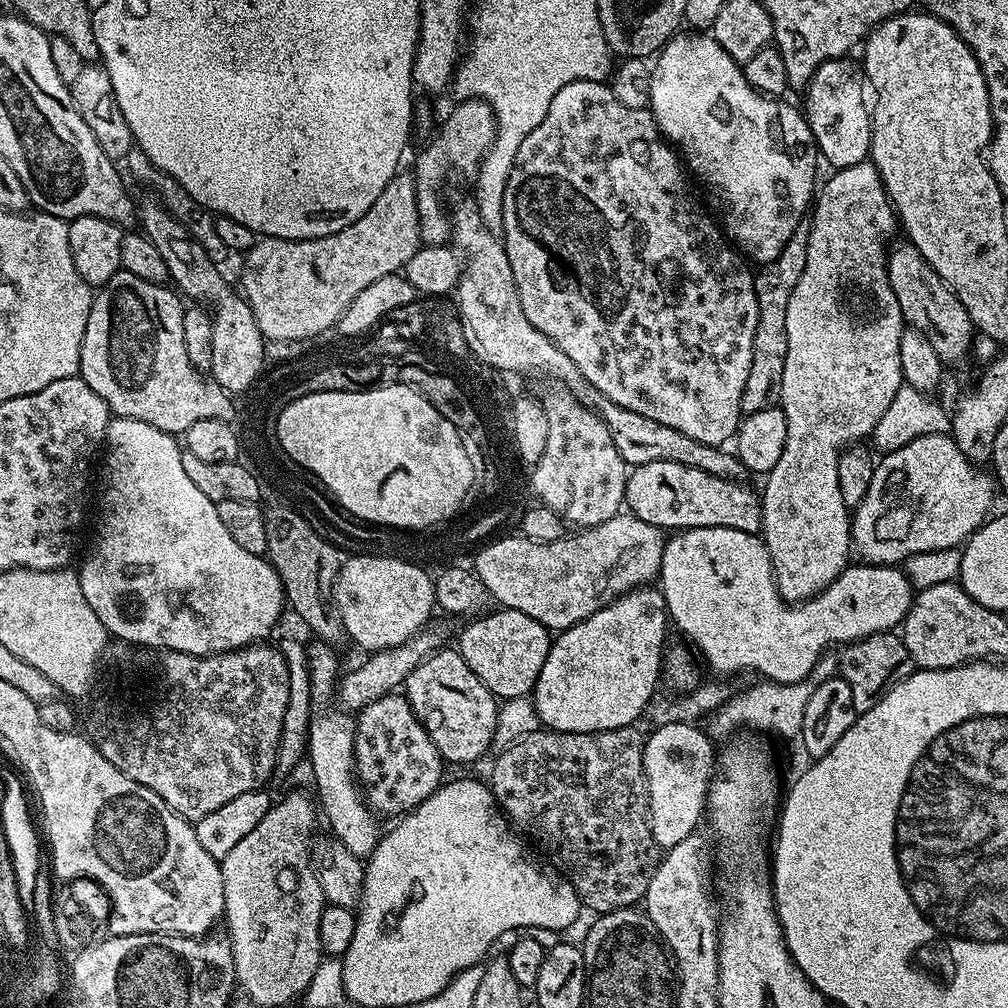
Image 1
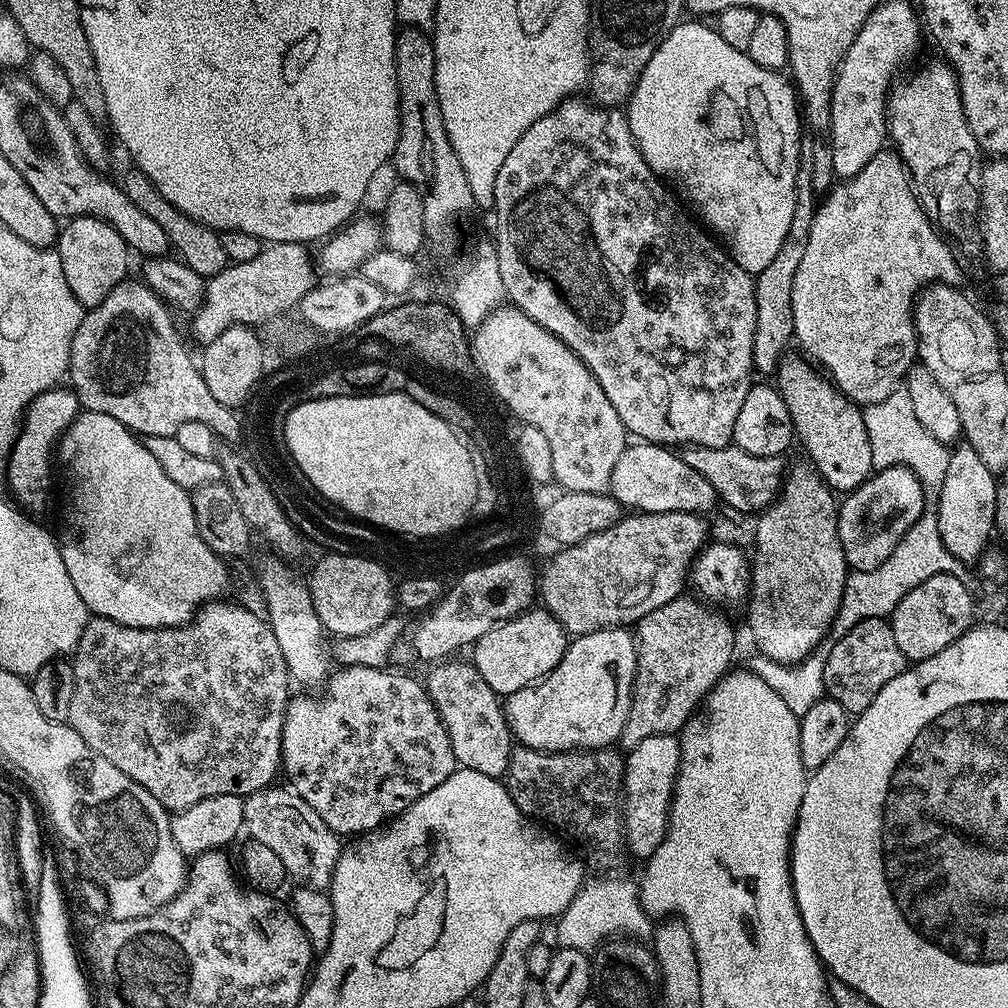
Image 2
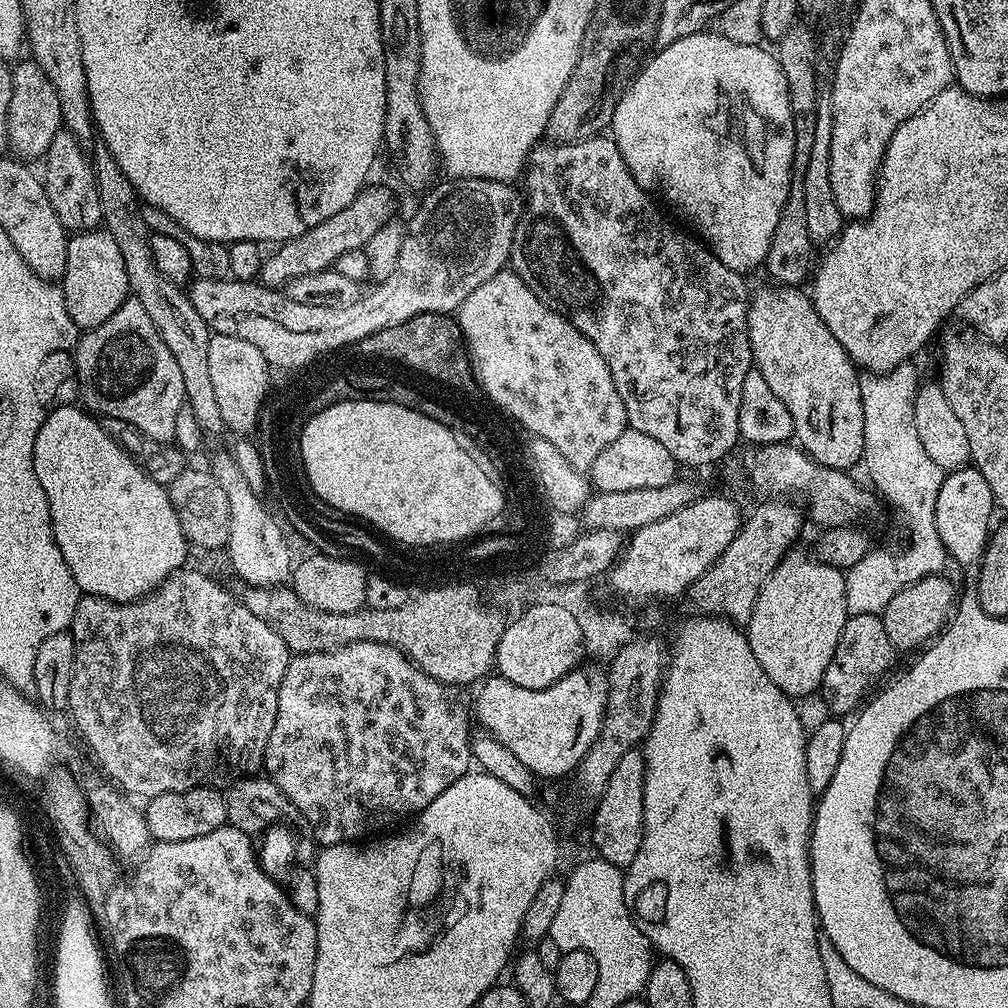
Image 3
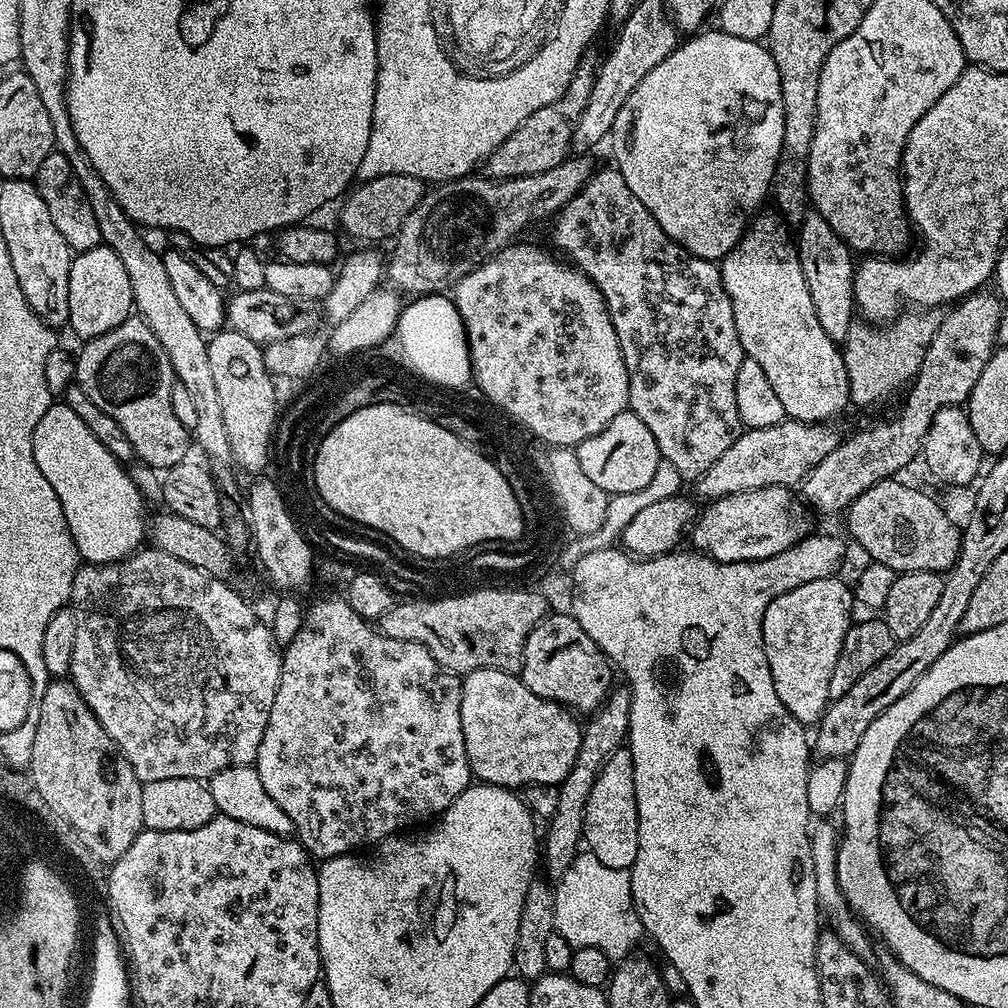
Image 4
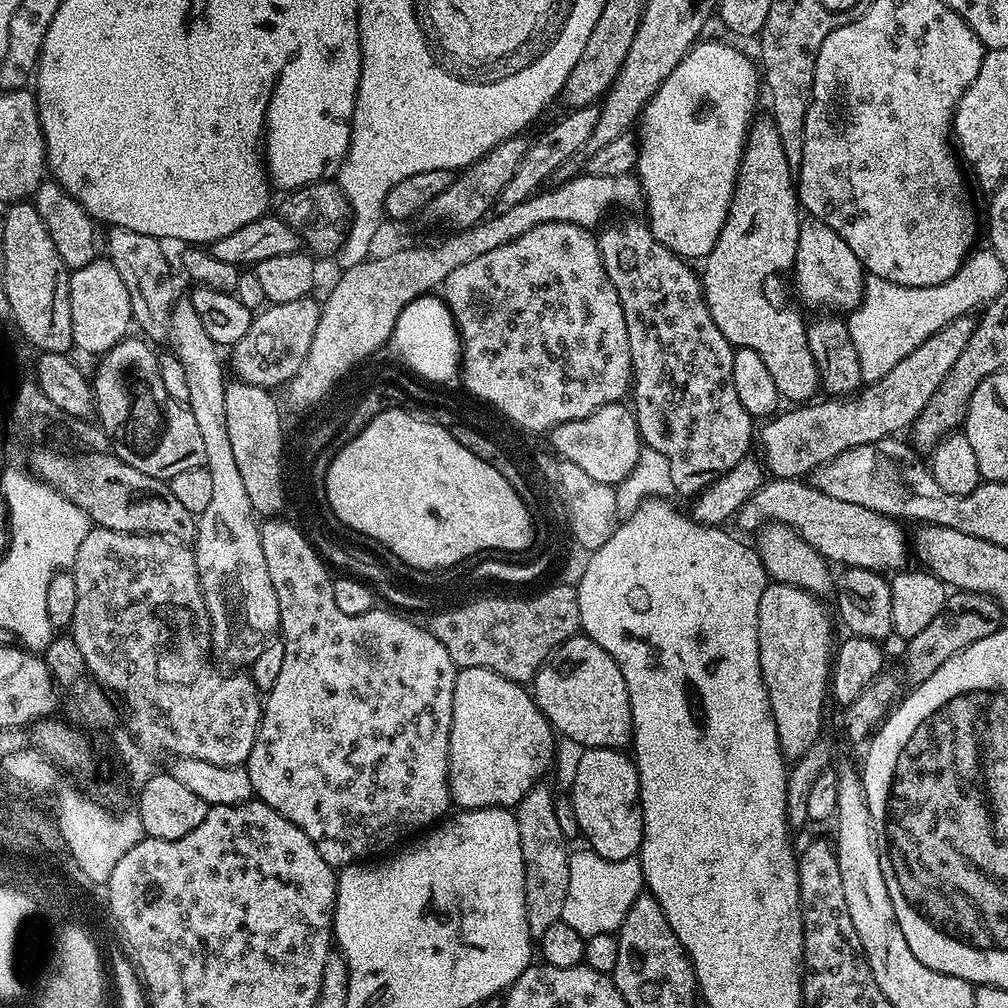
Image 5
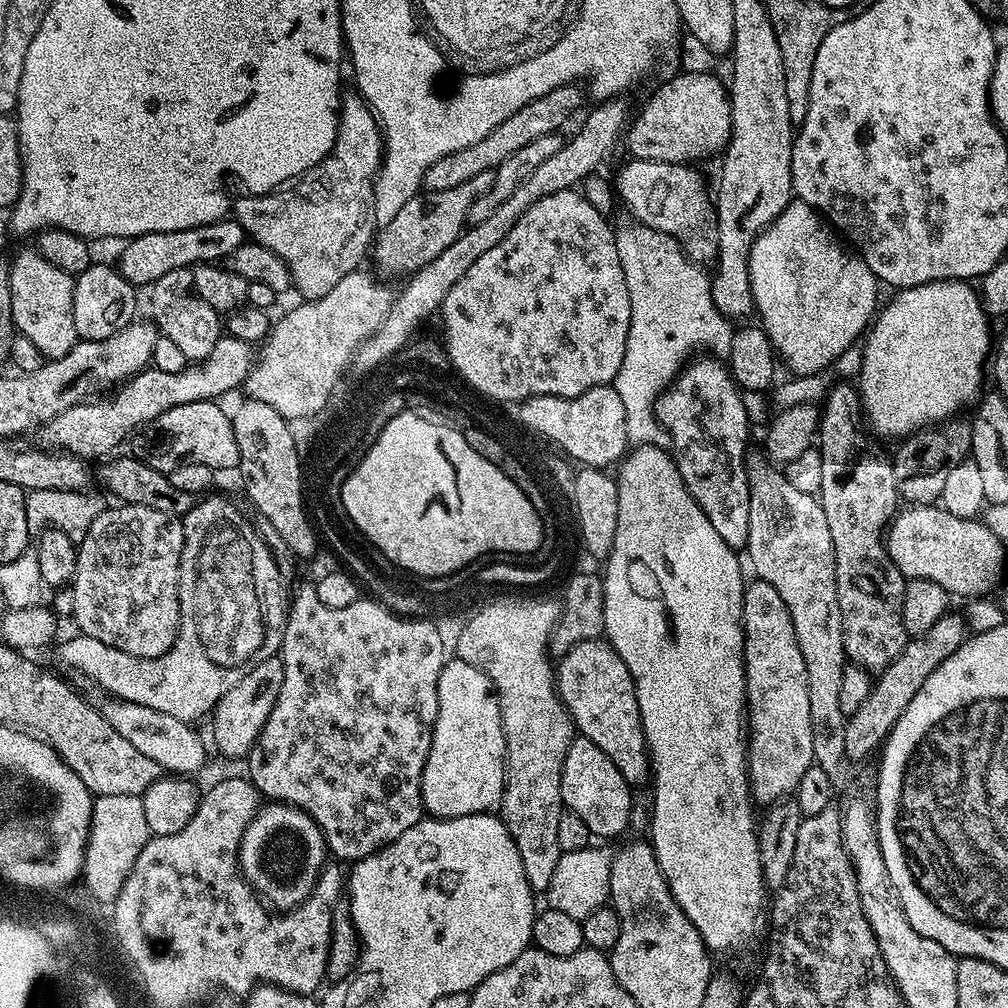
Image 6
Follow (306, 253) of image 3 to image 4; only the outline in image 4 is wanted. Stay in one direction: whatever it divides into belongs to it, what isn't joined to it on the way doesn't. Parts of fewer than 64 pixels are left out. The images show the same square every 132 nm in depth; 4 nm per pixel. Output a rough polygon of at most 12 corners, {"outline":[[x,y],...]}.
{"outline":[[386,174],[357,183],[340,224],[356,242],[391,241],[425,181]]}

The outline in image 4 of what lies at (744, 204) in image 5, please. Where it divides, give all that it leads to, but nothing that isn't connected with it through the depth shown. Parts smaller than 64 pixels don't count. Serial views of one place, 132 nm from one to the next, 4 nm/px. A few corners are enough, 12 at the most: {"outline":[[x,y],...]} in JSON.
{"outline":[[753,219],[718,264],[745,357],[787,419],[850,404],[789,225]]}

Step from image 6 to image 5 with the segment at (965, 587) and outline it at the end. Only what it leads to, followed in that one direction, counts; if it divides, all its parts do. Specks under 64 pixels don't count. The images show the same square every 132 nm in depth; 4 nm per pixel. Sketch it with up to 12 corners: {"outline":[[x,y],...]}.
{"outline":[[769,479],[740,507],[755,533],[790,526],[825,560],[900,570],[901,521]]}

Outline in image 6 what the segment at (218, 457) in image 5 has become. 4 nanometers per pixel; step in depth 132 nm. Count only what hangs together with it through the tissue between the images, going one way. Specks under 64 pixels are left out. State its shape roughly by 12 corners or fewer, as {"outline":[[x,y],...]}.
{"outline":[[192,268],[150,286],[157,329],[190,362],[205,360],[222,316]]}

